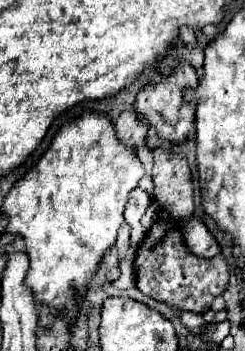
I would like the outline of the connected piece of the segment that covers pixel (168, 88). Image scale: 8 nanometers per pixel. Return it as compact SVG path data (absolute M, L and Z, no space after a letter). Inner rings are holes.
M187 61L177 63L177 67L167 77L161 77L159 81L147 83L139 91L137 101L135 101L135 109L137 109L139 117L147 119L151 123L151 127L157 129L159 137L163 137L171 143L181 143L193 131L193 123L191 121L181 121L181 117L179 117L179 111L181 111L181 105L183 105L183 81L181 79L197 79L195 69Z

